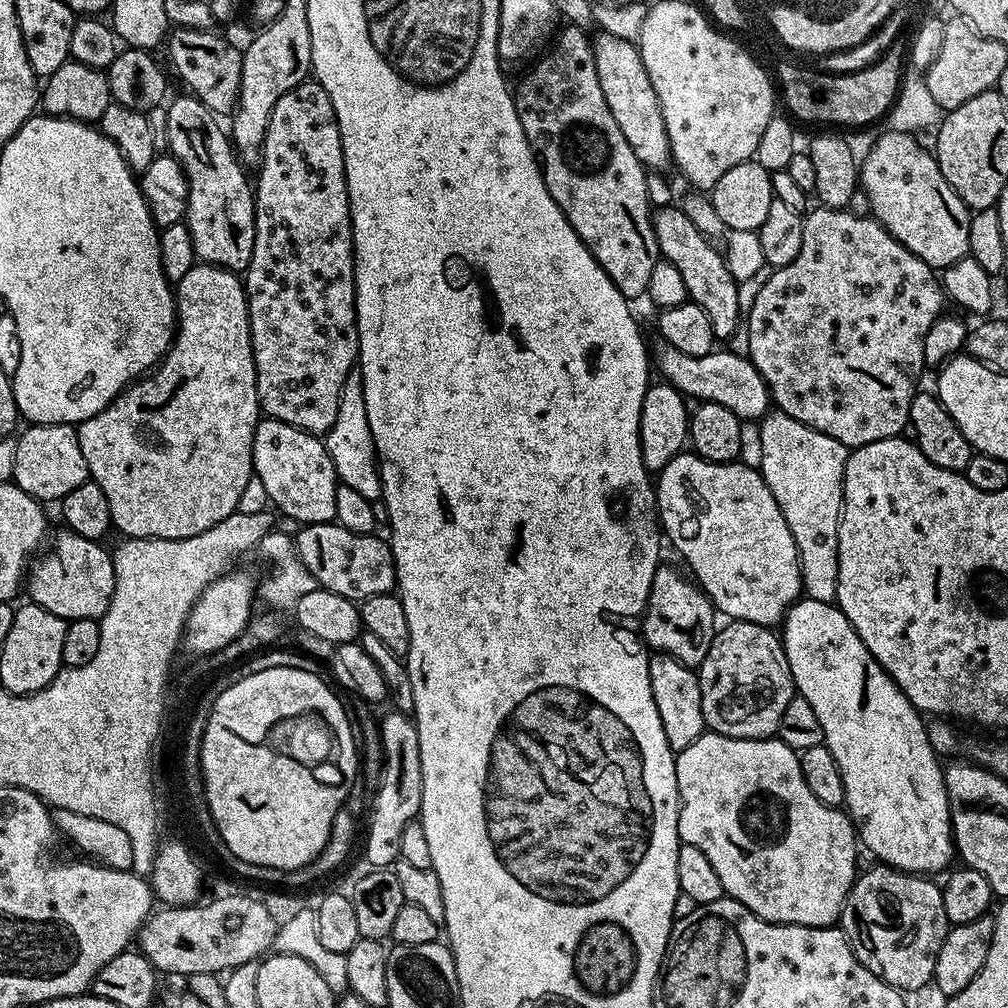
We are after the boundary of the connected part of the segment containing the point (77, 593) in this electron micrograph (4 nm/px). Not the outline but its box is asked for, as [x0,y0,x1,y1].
[26,531,116,622]

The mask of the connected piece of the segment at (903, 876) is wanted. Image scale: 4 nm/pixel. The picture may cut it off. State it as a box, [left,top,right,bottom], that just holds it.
[839,866,950,993]

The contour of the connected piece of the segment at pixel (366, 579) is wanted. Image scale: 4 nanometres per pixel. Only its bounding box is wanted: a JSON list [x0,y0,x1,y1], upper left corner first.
[294,522,397,602]

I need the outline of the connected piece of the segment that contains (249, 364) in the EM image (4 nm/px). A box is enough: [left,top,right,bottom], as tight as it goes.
[76,262,262,540]

